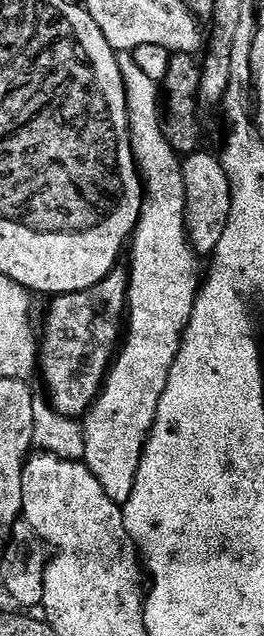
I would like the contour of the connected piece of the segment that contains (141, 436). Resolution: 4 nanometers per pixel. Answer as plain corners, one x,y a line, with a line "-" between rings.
130,51
118,54
121,79
125,83
127,96
127,127
131,130
131,150
135,156
135,168
143,182
143,206
139,221
129,242
131,265
127,279
127,311
125,314
125,336
116,352
103,389
85,414
82,422
85,435
85,451
82,462
101,483
105,495
122,507
133,495
133,483
137,483
137,467
141,467
141,455
151,435
157,415
157,403
165,395
165,383
169,383
169,371
177,359
177,351
183,342
183,332
193,315
195,297
199,294
201,269
190,241
187,240
187,188
183,182
181,157
166,142
161,124
161,89
153,79
148,79
137,67

